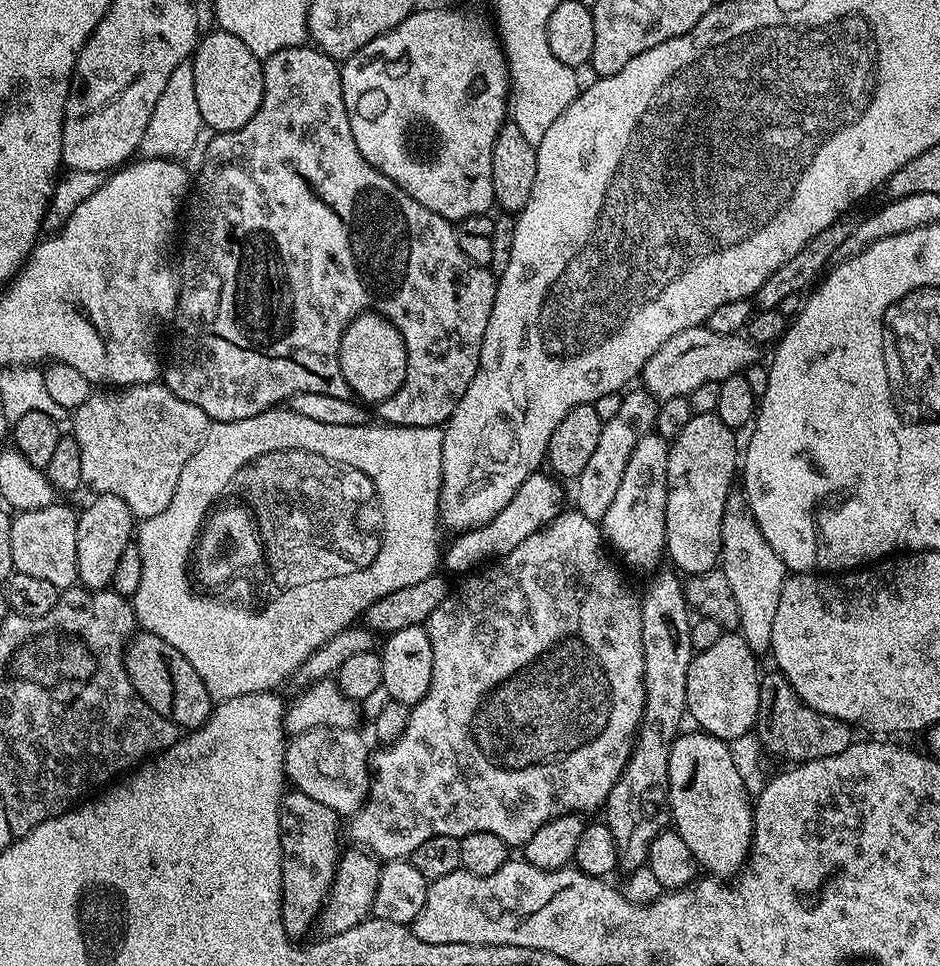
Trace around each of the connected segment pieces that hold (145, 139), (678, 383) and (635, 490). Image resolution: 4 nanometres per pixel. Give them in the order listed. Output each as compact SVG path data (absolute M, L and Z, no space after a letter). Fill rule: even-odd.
M185 62L174 66L166 90L162 90L154 105L154 114L150 114L150 122L146 122L146 134L142 134L139 155L150 160L183 161L183 156L190 155L192 147L199 142L203 128L204 119L198 114L198 98L194 98L194 70L191 63Z
M707 326L687 328L674 334L644 363L643 387L657 401L675 396L688 397L703 383L720 383L721 380L743 373L756 360L757 345L747 335L727 336L714 334Z
M655 434L644 436L638 446L634 446L634 454L630 454L630 462L626 462L626 474L622 474L622 486L618 486L618 494L614 494L614 502L610 502L610 510L606 510L602 521L602 535L607 547L621 561L625 560L632 568L655 569L661 559L666 556L664 535L666 534L666 498L668 497L668 449L669 441Z

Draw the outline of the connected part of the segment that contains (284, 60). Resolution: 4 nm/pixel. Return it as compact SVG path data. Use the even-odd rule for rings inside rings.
M315 46L283 48L270 54L263 61L264 97L262 106L246 126L233 132L218 132L211 138L200 164L200 173L194 176L194 191L186 208L188 229L183 229L184 253L178 256L178 279L180 300L176 303L176 315L170 321L170 328L176 331L172 349L162 364L162 383L182 402L198 406L208 415L209 421L234 422L242 418L254 418L270 408L291 401L294 394L331 394L334 398L349 398L350 391L340 374L339 344L347 326L360 313L376 313L393 321L408 352L408 365L404 384L396 395L379 405L379 419L385 425L397 428L434 428L443 426L454 414L462 394L470 386L480 365L482 338L490 322L492 307L496 301L497 277L485 265L470 262L462 254L460 238L453 221L426 210L406 190L402 190L386 178L358 150L354 134L350 130L350 118L346 114L344 84L340 80L341 65L330 59Z

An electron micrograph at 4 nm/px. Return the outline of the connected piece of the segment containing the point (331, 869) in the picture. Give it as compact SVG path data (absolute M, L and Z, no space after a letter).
M289 791L280 802L280 849L282 850L282 886L280 889L282 890L282 926L286 930L289 941L303 941L300 939L302 939L315 924L318 924L318 921L321 919L324 910L324 902L328 899L328 894L332 890L332 883L336 881L336 865L342 855L342 847L340 848L339 844L340 836L336 833L339 828L340 831L342 828L342 824L339 824L339 822L341 821L338 819L338 815L334 810L330 809L328 806L324 806L321 802L316 802L314 798L307 797L306 794L300 791Z

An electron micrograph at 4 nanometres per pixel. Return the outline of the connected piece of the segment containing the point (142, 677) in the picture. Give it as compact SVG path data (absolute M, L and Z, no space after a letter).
M150 630L137 631L125 647L124 665L136 693L158 714L184 730L201 728L208 721L214 707L213 698L202 678L198 678L198 670L186 662L167 638L155 636Z

